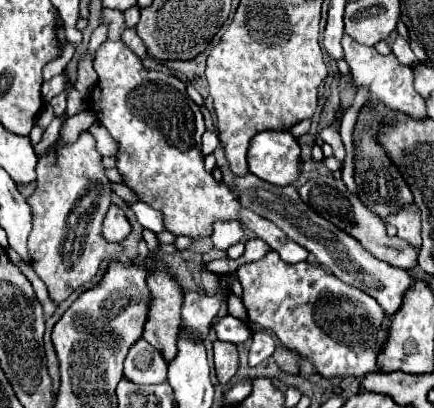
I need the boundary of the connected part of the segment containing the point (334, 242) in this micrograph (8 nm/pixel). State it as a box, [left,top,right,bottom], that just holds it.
[234,173,412,315]

